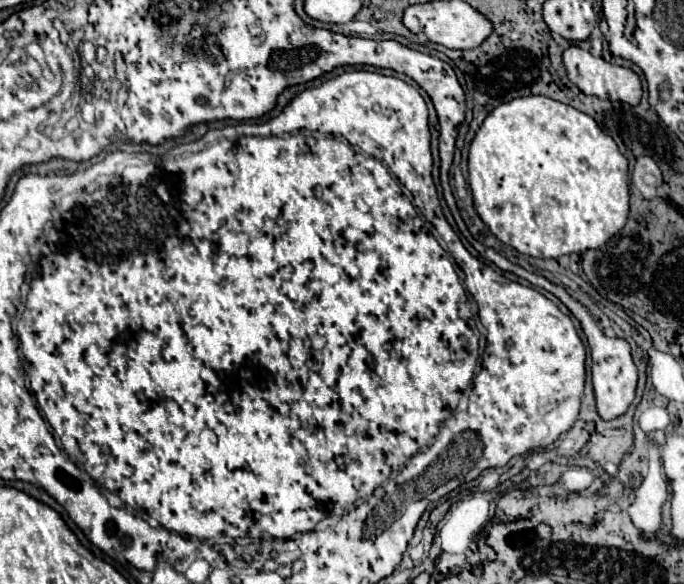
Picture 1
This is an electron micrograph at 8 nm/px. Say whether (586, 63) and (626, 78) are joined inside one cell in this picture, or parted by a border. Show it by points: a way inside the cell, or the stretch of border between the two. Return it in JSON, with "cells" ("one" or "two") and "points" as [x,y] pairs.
{"cells":"one","points":[[608,70]]}

